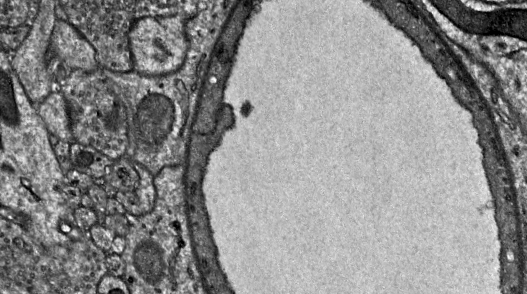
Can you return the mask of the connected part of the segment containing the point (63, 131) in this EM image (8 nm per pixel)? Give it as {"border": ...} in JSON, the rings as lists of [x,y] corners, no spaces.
{"border":[[[54,89],[35,107],[50,134],[65,142],[74,142],[70,129],[67,103],[64,96],[57,89]]]}

